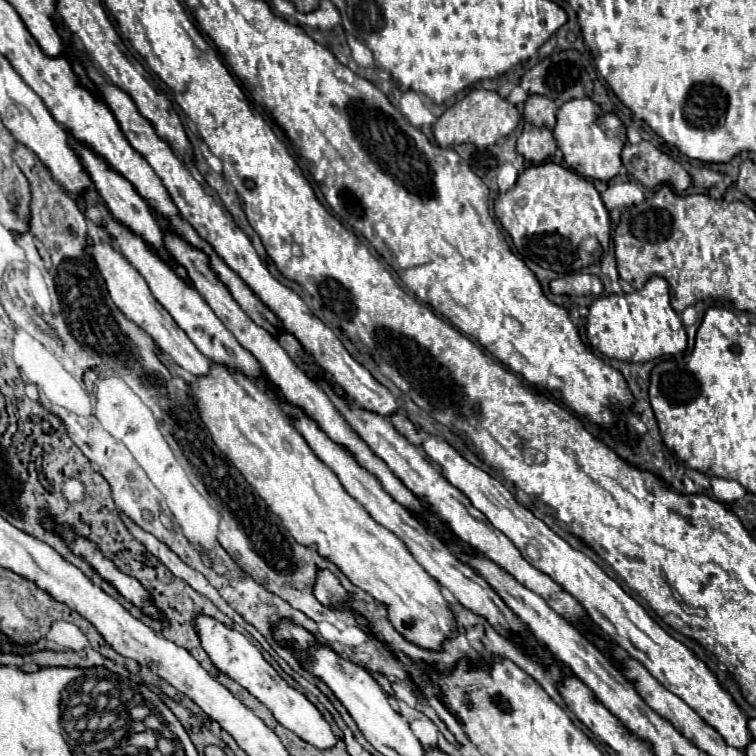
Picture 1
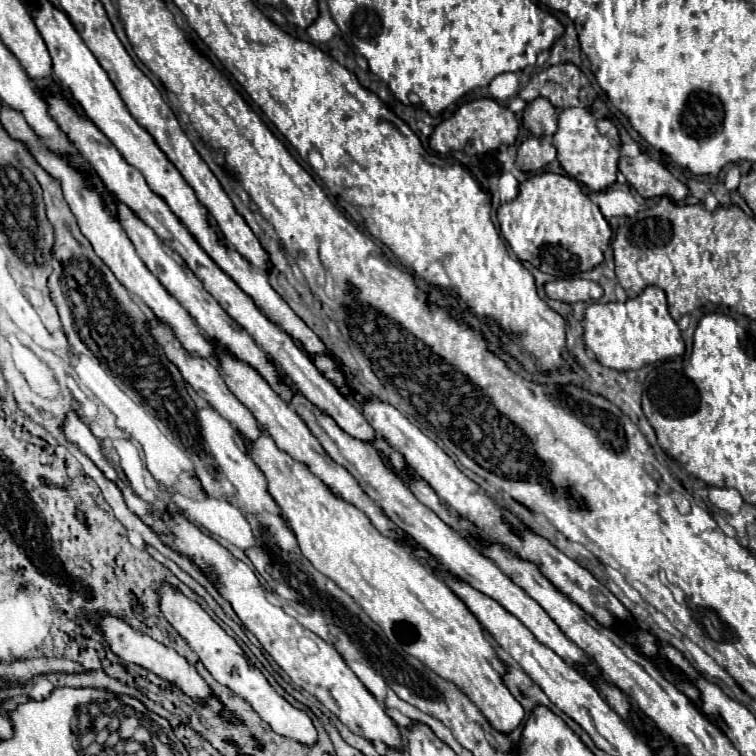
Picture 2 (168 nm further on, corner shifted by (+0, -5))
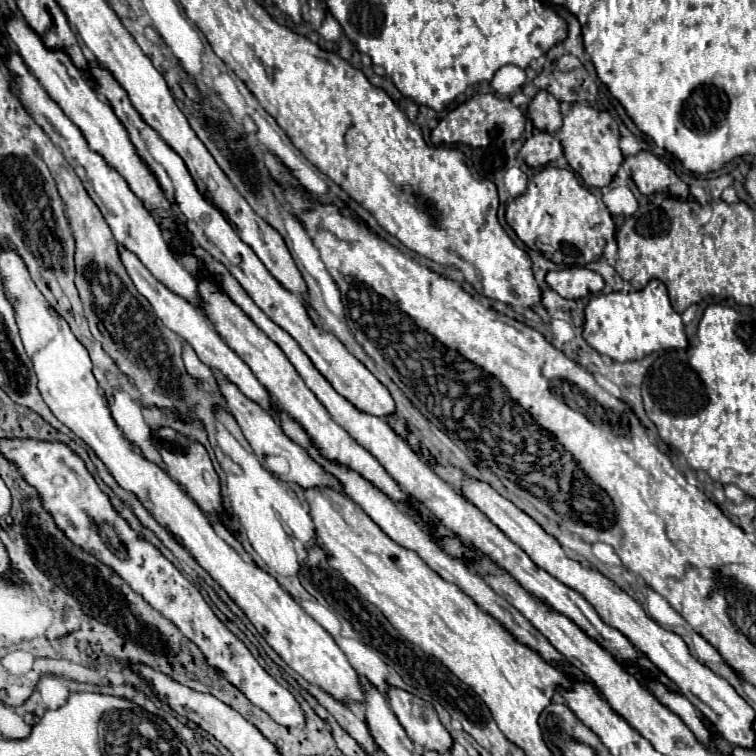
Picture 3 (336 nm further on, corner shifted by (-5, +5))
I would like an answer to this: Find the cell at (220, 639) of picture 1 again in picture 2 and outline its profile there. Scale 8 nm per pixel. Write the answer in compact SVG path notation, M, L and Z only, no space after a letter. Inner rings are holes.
M161 584L157 592L161 596L159 598L159 610L165 616L165 620L181 634L181 638L187 640L191 650L199 656L203 666L209 670L209 674L219 684L227 686L237 696L247 700L253 706L253 710L261 716L261 720L271 726L273 732L285 736L285 738L303 742L303 744L313 744L317 740L317 730L315 730L311 718L305 712L293 708L285 698L281 698L269 686L265 676L255 666L251 666L247 662L247 658L243 656L243 650L239 648L239 644L213 618L209 618L209 614L195 600L189 600L185 594L181 594L171 584Z

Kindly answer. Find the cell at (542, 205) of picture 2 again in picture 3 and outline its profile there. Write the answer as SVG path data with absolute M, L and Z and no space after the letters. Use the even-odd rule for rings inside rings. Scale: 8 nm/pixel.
M544 166L530 178L526 192L508 204L506 222L530 250L538 250L562 266L586 266L598 260L606 240L616 234L615 222L604 202L584 188L572 170L556 166Z

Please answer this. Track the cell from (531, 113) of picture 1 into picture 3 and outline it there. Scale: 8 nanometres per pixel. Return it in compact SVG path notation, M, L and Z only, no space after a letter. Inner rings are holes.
M540 90L530 106L528 106L528 116L534 122L538 130L554 134L562 126L562 114L560 114L560 102L546 90Z

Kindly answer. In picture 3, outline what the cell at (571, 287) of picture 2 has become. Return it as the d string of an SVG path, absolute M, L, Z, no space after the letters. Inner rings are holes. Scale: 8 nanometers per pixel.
M581 266L565 267L564 270L550 271L546 282L562 298L584 298L598 294L605 286L603 278L596 272Z

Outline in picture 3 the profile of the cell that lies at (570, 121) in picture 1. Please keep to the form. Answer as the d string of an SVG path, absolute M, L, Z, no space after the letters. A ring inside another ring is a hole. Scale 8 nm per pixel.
M576 102L572 104L570 112L564 116L564 126L554 134L562 148L568 164L588 186L598 186L604 188L612 182L614 174L618 172L624 156L618 146L620 142L620 130L614 118L608 112L598 112L586 102Z

